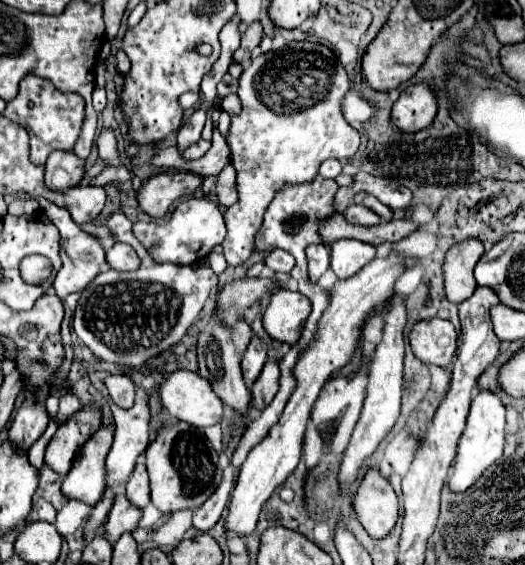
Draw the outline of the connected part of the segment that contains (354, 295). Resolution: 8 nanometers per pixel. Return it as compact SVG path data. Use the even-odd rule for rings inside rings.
M391 255L389 259L373 259L357 275L353 275L351 279L345 279L345 281L337 281L333 291L329 291L331 303L319 321L317 337L303 351L299 363L293 369L295 379L297 379L297 387L295 387L293 395L289 397L279 423L271 427L265 441L261 441L259 445L255 445L249 451L249 455L247 455L247 459L239 471L239 477L237 477L233 495L231 495L227 529L235 531L239 535L251 533L255 529L255 523L257 523L257 517L259 517L263 503L271 497L275 487L281 485L295 471L299 457L301 457L301 443L303 443L305 425L309 421L309 415L311 415L311 409L313 409L313 403L319 395L321 385L325 383L325 379L331 373L339 371L343 365L349 363L349 359L353 357L357 343L359 343L359 333L353 329L357 329L363 323L363 319L367 317L369 311L373 311L377 305L387 303L387 299L393 295L395 279L405 269L407 269L405 257Z

